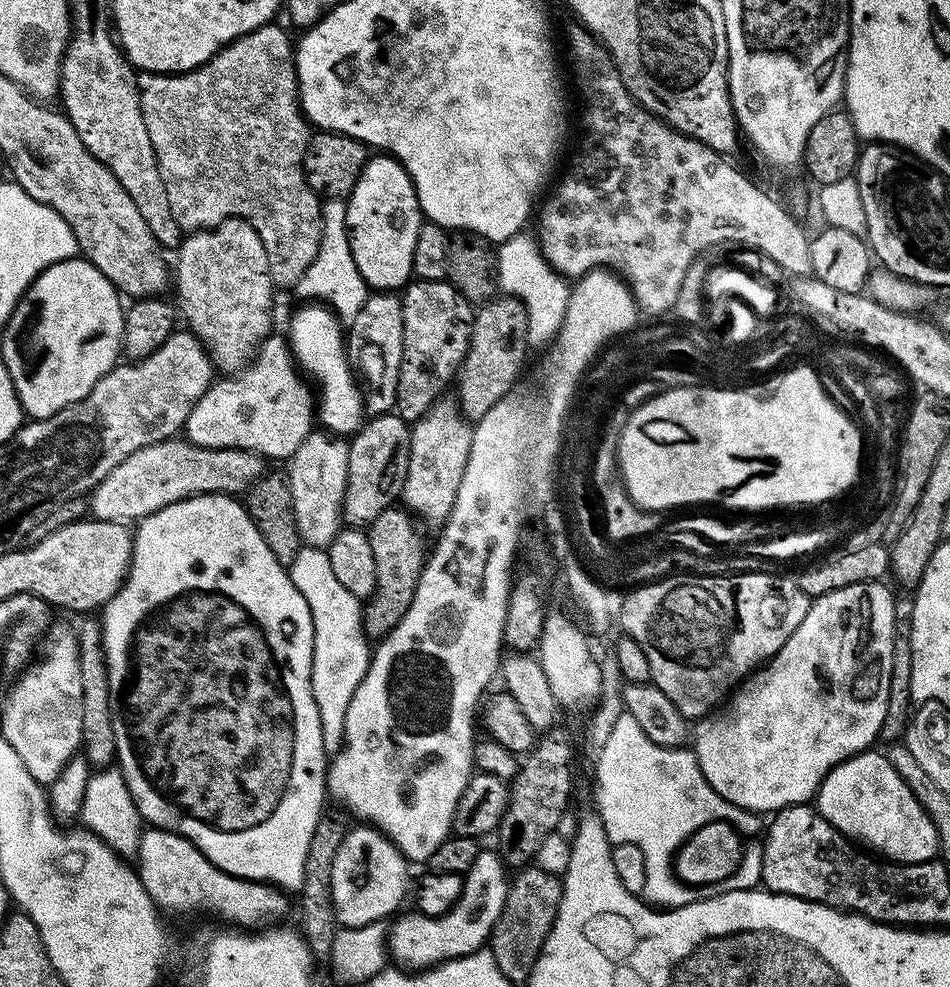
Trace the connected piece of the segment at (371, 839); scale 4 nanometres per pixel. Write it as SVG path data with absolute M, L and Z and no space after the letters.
M371 826L349 827L342 838L342 846L334 854L334 870L332 871L332 901L336 911L337 921L343 927L362 927L368 923L387 921L397 911L396 907L404 900L404 895L409 895L410 880L408 884L408 868L410 862L377 828Z

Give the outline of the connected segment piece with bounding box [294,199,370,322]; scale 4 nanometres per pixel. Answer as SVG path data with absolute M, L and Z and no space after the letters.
M325 199L320 210L320 219L322 223L318 254L314 262L310 262L310 270L306 270L306 274L302 274L302 278L294 286L294 292L301 296L301 301L319 302L331 308L341 321L351 322L368 301L370 289L362 274L358 274L358 266L354 266L354 254L350 254L345 201Z

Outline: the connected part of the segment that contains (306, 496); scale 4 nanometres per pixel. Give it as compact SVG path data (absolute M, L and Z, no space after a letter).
M313 430L306 438L302 438L302 446L298 446L298 450L287 457L286 475L292 495L294 518L301 541L307 547L327 549L342 529L348 477L348 445L347 439L327 430Z

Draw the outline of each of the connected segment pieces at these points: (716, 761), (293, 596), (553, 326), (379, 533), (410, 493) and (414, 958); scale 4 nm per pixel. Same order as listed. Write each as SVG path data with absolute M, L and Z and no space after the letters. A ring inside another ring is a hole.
M880 582L855 584L815 597L806 618L802 618L802 626L790 634L782 650L740 681L731 693L732 704L725 703L714 714L695 721L696 761L706 782L726 802L761 814L807 804L831 768L877 743L889 697L895 610L892 598L884 600L884 586Z
M228 494L192 496L150 513L135 525L132 566L124 584L102 609L99 617L104 643L106 674L110 678L110 710L114 718L114 742L120 773L141 817L151 827L177 832L191 840L218 870L240 880L258 880L285 893L295 893L304 881L304 863L310 838L325 811L328 764L322 746L322 722L312 693L314 622L306 598L294 586L289 569L270 554L262 534L239 499Z
M517 234L503 241L496 248L496 283L499 291L506 296L520 300L526 306L528 319L528 343L533 349L555 341L566 314L570 284L559 272L548 265L548 260L540 252L535 235Z
M393 506L378 514L366 530L377 572L375 590L362 608L364 618L361 628L369 639L380 640L387 636L413 602L426 566L426 548L424 552L424 542L417 529L417 523L405 509Z
M448 399L437 400L425 416L411 425L410 466L406 470L402 493L403 507L421 525L429 524L435 530L443 529L454 510L458 486L462 486L462 474L466 474L472 441L473 425L461 412L459 403Z
M482 850L463 877L462 894L446 914L424 916L412 910L409 916L397 915L391 921L387 929L387 955L397 965L408 970L427 970L445 960L468 956L489 943L492 927L498 922L498 914L502 914L502 906L506 906L510 869L499 851Z

